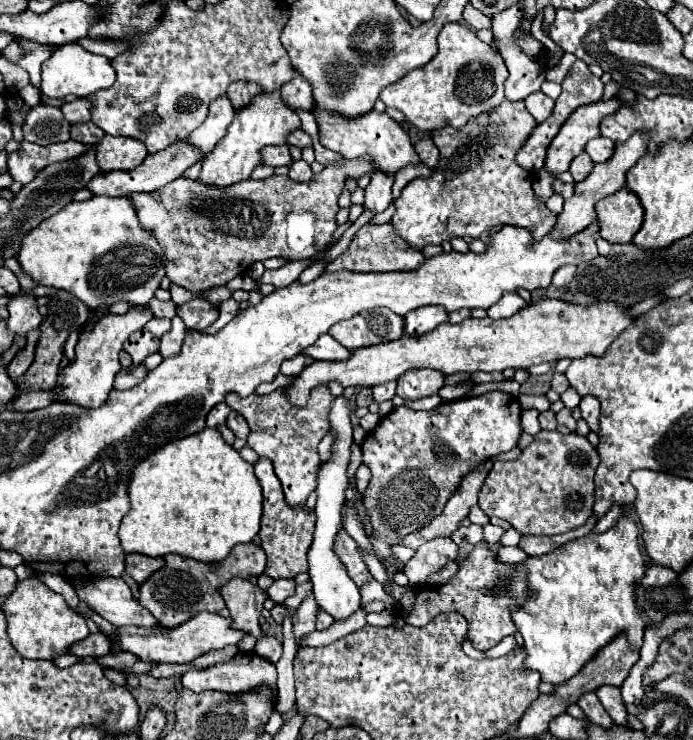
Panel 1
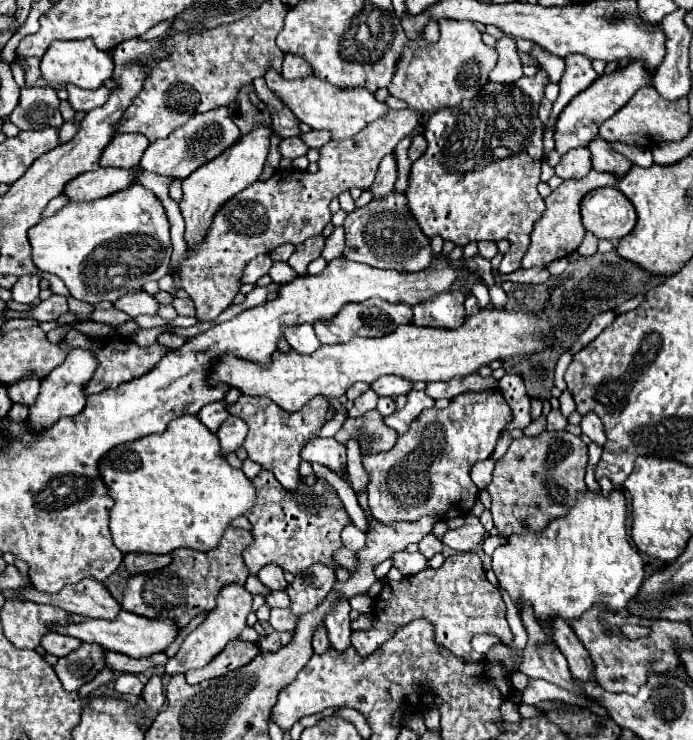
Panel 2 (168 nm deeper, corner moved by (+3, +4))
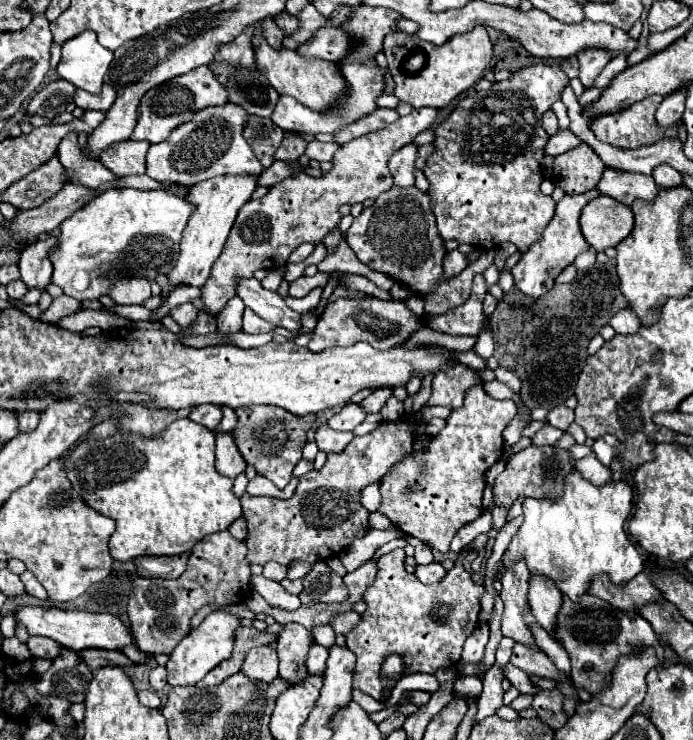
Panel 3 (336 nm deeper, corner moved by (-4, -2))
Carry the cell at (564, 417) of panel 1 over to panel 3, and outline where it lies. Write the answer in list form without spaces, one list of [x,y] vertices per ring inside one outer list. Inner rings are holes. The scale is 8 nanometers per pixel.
[[[544,424],[542,430],[538,430],[534,436],[532,436],[532,446],[552,446],[560,440],[562,436],[562,430],[550,426],[550,424]]]

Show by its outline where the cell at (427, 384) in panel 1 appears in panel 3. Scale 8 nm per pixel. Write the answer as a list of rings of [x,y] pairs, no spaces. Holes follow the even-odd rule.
[[[380,388],[380,390],[374,390],[368,398],[364,398],[362,402],[360,402],[360,406],[362,406],[362,410],[364,412],[380,412],[380,408],[384,406],[384,402],[388,400],[392,396],[392,390],[384,390],[384,388]]]

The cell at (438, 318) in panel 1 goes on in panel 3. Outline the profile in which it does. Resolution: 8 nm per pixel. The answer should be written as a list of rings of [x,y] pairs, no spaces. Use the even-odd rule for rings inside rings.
[[[478,274],[474,280],[474,286],[472,286],[472,294],[462,306],[450,310],[448,314],[436,316],[436,318],[432,318],[432,322],[426,322],[426,324],[444,334],[478,336],[490,324],[488,316],[482,310],[486,290],[488,290],[486,280],[482,274]]]

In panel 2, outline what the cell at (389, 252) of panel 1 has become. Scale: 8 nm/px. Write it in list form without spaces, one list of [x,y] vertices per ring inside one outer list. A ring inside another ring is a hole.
[[[391,192],[381,200],[371,200],[365,208],[353,210],[343,222],[347,234],[345,258],[375,268],[393,268],[401,272],[419,272],[433,260],[429,238],[421,232],[419,224],[407,210],[405,194]]]

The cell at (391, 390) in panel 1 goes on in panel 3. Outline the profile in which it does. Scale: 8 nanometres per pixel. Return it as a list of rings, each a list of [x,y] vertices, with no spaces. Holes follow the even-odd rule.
[[[348,404],[348,406],[344,406],[338,414],[334,414],[334,416],[328,420],[328,426],[330,426],[332,430],[352,432],[364,418],[366,418],[366,412],[360,410],[360,406]]]

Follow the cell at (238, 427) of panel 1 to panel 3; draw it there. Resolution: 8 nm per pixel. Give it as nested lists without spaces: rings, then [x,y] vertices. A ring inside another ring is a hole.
[[[230,432],[216,434],[216,470],[230,480],[234,480],[238,474],[246,470],[246,462],[236,450],[236,444]]]

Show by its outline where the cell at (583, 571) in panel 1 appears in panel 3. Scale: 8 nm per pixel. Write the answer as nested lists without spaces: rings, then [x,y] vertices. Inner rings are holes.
[[[572,470],[560,498],[524,500],[524,524],[512,538],[504,562],[510,566],[524,560],[532,572],[550,576],[560,592],[568,594],[574,602],[588,592],[590,578],[596,574],[610,574],[614,584],[626,582],[644,570],[644,560],[638,548],[624,532],[632,500],[632,488],[626,480],[616,478],[604,486],[594,486],[584,480],[578,470]]]

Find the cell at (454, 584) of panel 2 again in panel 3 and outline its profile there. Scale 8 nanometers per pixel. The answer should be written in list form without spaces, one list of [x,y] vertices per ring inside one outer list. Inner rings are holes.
[[[396,548],[378,560],[378,574],[372,586],[364,592],[366,610],[362,620],[348,632],[346,646],[356,654],[354,688],[370,694],[372,698],[384,698],[384,692],[392,690],[400,678],[382,678],[380,670],[384,658],[390,654],[402,654],[404,674],[426,672],[434,674],[442,666],[454,666],[460,660],[462,644],[478,626],[480,596],[484,588],[472,580],[464,570],[462,560],[456,560],[454,568],[438,584],[422,584],[414,574],[408,574],[402,566],[402,548]]]

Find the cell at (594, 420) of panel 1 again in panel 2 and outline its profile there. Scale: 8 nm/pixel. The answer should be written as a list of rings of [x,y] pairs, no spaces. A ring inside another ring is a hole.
[[[587,412],[581,420],[581,430],[583,434],[587,434],[593,442],[597,442],[599,446],[605,444],[605,430],[603,430],[603,424],[599,420],[599,416],[595,412]]]

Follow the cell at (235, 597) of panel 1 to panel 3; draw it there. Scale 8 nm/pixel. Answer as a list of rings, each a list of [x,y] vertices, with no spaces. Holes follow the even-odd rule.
[[[212,612],[202,620],[198,628],[194,628],[188,636],[180,640],[176,650],[170,654],[166,664],[168,670],[168,684],[170,686],[192,686],[200,682],[216,664],[226,660],[232,654],[234,644],[234,630],[240,626],[240,620],[228,612]]]

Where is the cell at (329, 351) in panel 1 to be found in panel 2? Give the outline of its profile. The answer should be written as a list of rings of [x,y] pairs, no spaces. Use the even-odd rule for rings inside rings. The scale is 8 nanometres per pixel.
[[[303,324],[303,326],[297,326],[297,328],[287,328],[285,338],[291,344],[291,348],[299,354],[311,354],[317,348],[321,348],[321,342],[317,340],[313,326],[309,326],[309,324]]]

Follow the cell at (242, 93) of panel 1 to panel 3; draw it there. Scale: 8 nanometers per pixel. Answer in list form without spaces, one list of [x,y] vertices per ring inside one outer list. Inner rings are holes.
[[[250,116],[244,128],[244,138],[250,144],[250,148],[258,154],[264,168],[268,168],[274,162],[274,154],[282,142],[282,136],[284,132],[278,126],[274,126],[270,118]]]

